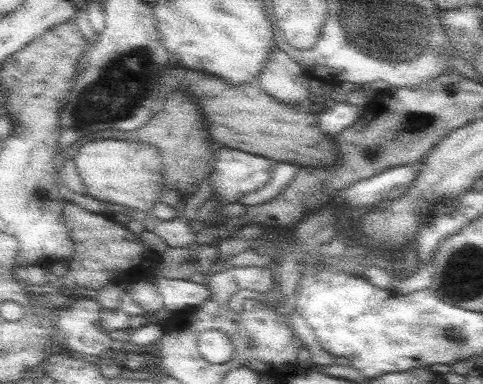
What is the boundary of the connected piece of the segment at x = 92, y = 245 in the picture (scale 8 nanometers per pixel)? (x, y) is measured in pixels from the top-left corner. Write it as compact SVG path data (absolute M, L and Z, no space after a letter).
M66 202L64 219L74 240L74 253L67 259L67 273L57 284L65 288L72 298L79 296L80 289L88 288L98 291L126 271L138 267L150 250L141 241L135 226L126 226L117 222L110 214L94 214L86 209Z

